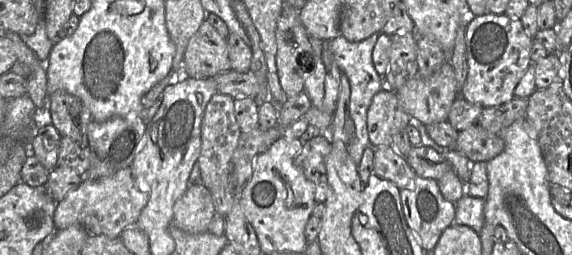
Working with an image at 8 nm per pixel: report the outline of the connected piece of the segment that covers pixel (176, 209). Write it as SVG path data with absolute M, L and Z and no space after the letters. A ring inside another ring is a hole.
M201 183L189 184L173 206L172 224L186 233L203 233L214 214L215 205L210 191Z

